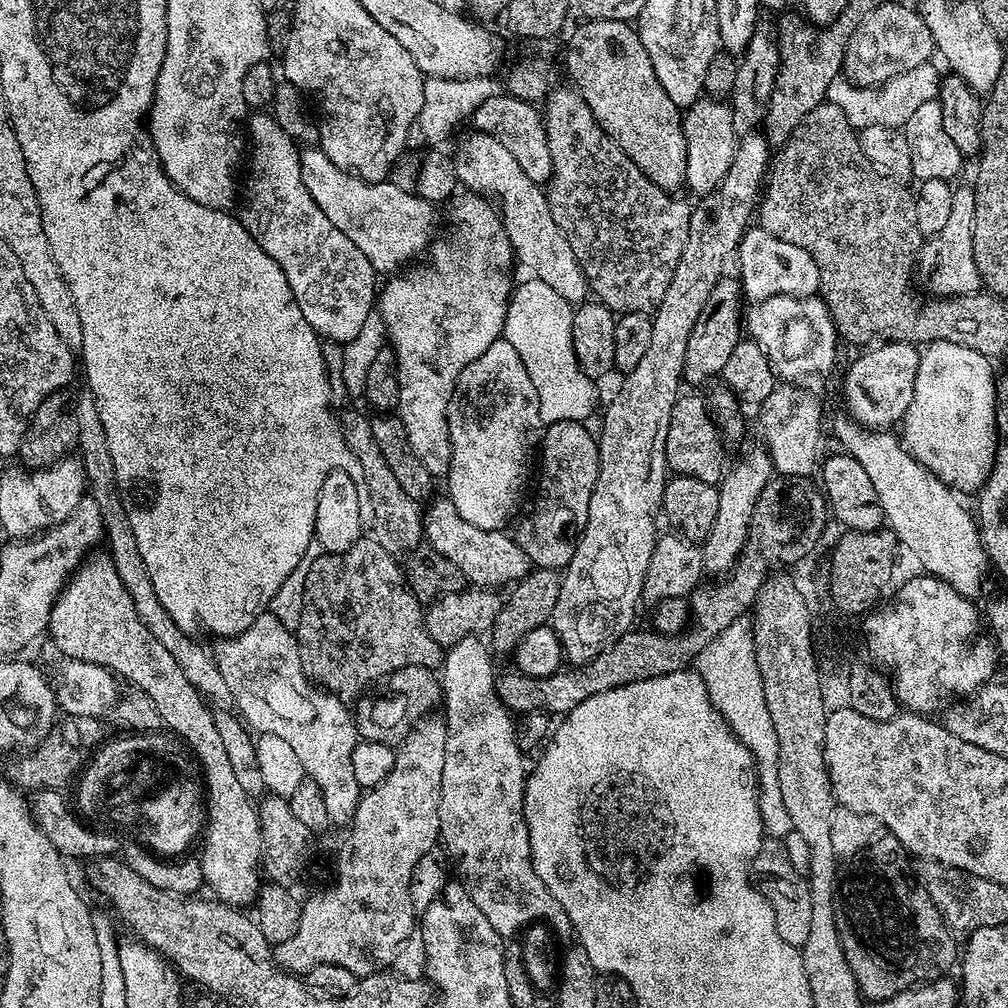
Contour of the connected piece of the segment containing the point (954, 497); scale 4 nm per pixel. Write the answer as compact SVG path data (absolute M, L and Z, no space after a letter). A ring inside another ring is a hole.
M841 414L832 424L832 432L847 455L853 456L862 464L862 470L870 474L870 482L874 482L874 490L884 511L887 527L896 533L896 539L912 551L912 556L921 564L923 571L929 576L936 576L944 580L958 594L969 598L976 598L980 587L984 584L984 571L989 571L990 561L988 551L984 548L984 541L980 539L977 521L964 509L961 497L949 485L944 484L926 466L922 466L904 449L899 435L891 436L888 430L869 430L857 424L847 415Z

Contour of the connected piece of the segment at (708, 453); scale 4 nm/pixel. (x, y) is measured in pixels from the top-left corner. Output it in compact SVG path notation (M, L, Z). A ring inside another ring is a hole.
M681 395L674 402L668 431L668 462L677 476L702 478L702 482L719 485L726 475L725 441L722 439L709 405L700 396Z

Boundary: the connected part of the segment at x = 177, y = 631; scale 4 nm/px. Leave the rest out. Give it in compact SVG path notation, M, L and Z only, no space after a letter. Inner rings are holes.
M81 391L76 401L78 402L78 442L76 443L78 458L88 479L87 491L94 498L96 508L102 512L104 540L106 545L108 544L106 552L114 562L114 570L118 570L118 578L122 578L122 586L126 586L130 598L134 600L134 610L138 610L138 618L142 618L146 630L150 630L150 634L154 634L154 638L158 638L158 642L162 642L166 650L170 650L174 662L182 666L182 674L186 674L190 686L197 688L201 696L213 705L227 705L230 700L230 686L226 686L226 681L222 678L222 670L218 670L213 653L195 644L192 641L193 637L173 622L168 611L162 606L162 602L158 602L154 594L154 586L150 586L150 574L146 574L146 566L142 562L142 556L138 554L138 544L134 542L134 532L130 530L128 515L116 490L110 446L106 446L106 430L102 427L102 418L98 418L98 410L91 392Z

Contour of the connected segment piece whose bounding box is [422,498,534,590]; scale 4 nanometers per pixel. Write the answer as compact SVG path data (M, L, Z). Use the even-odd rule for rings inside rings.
M447 498L433 499L422 512L424 519L424 540L438 554L445 555L462 570L469 585L489 590L503 589L503 584L512 586L527 576L534 568L532 559L518 546L507 531L495 528L482 530L471 522L466 522L462 514L454 506L454 502Z

